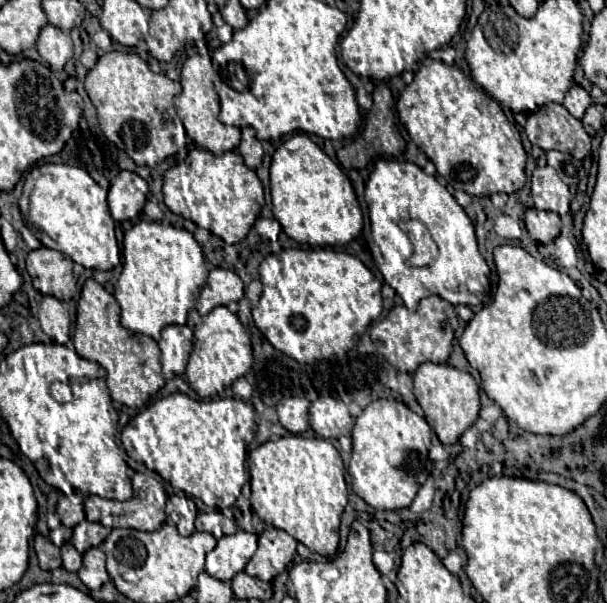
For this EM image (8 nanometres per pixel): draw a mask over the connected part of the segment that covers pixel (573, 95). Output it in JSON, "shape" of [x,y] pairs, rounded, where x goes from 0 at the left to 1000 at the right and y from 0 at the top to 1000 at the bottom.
{"shape":[[[944,141],[944,144],[934,151],[928,177],[931,177],[944,194],[957,197],[957,194],[964,191],[964,184],[967,184],[970,174],[974,174],[974,161],[970,161],[970,154],[967,154],[960,144]]]}

